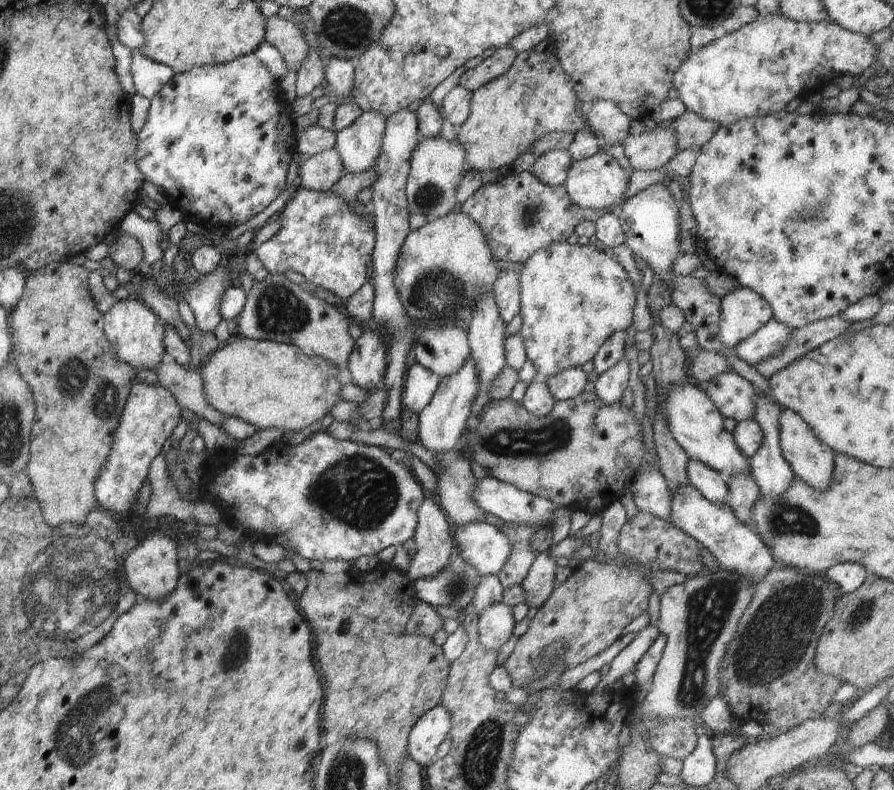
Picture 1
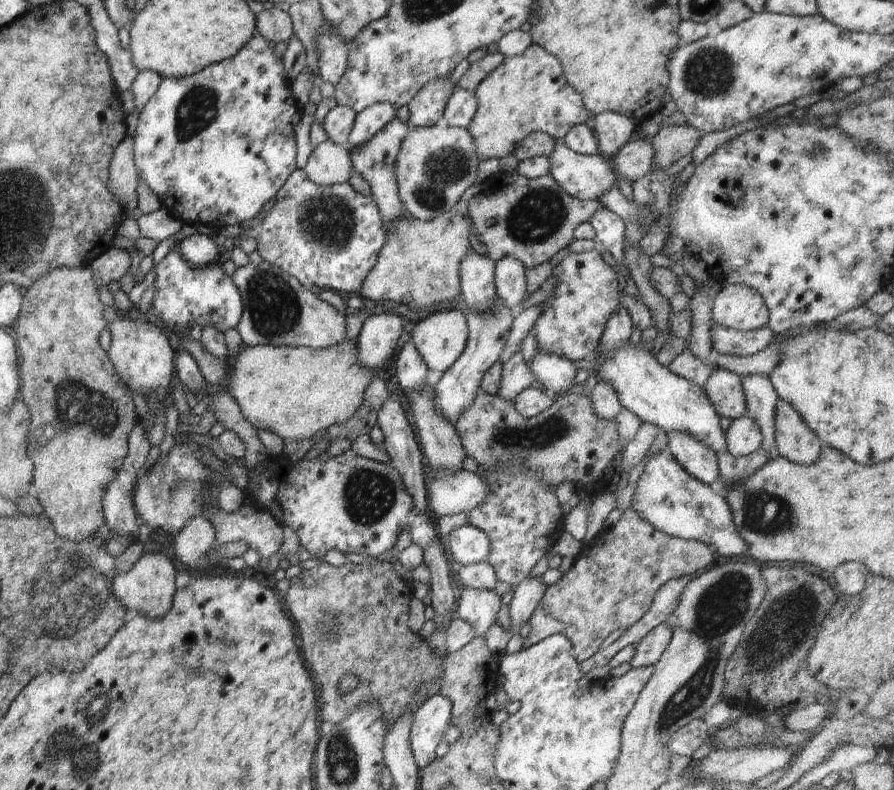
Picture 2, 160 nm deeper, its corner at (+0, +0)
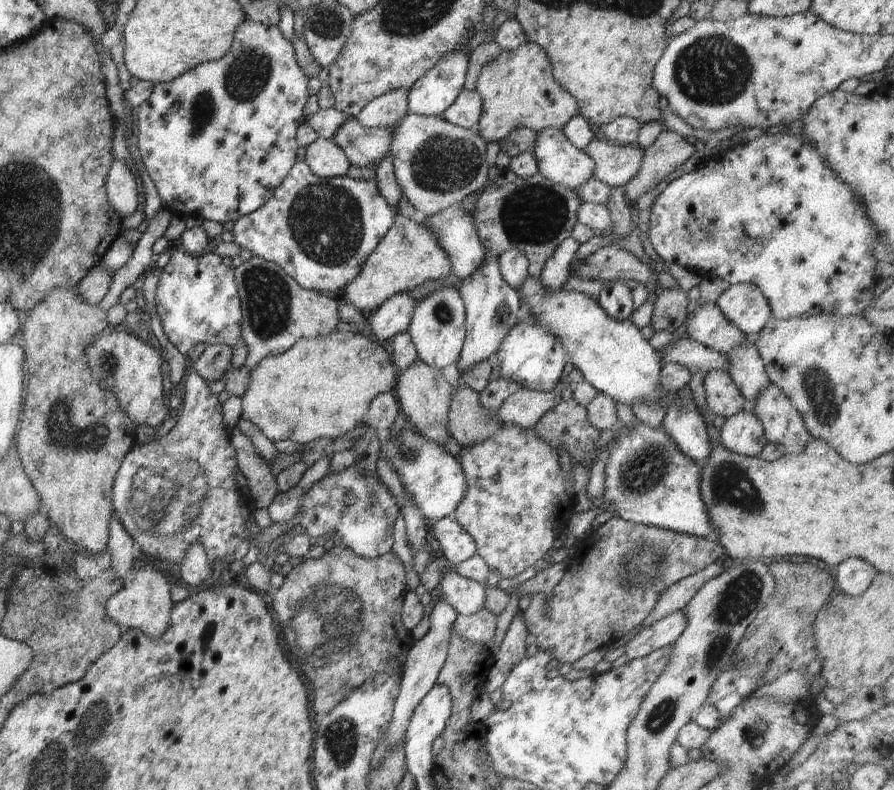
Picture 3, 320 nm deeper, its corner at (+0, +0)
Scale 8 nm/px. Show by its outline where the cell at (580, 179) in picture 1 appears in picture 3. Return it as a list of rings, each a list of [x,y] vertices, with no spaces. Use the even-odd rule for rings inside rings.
[[[557,128],[536,133],[534,150],[542,176],[569,189],[576,189],[593,176],[594,161],[578,150]]]

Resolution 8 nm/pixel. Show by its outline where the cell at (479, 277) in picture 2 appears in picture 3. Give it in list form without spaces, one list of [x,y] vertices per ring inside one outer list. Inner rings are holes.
[[[452,205],[439,213],[428,215],[422,224],[437,238],[438,244],[447,252],[451,260],[451,270],[458,278],[465,279],[479,269],[485,257],[485,248],[477,235],[473,215],[460,205]]]

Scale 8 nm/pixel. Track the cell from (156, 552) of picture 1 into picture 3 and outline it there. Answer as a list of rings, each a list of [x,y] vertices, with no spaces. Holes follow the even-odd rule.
[[[150,566],[142,567],[131,574],[129,581],[106,603],[107,615],[118,623],[122,630],[136,629],[158,640],[169,627],[169,618],[173,607],[171,585],[161,572]]]

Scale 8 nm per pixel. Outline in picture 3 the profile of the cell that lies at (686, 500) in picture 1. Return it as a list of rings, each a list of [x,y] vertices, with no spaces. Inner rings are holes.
[[[640,420],[621,426],[614,430],[615,439],[602,447],[601,455],[608,460],[604,493],[597,504],[633,523],[715,540],[717,531],[709,521],[700,490],[699,464],[675,445],[663,426],[652,428]]]

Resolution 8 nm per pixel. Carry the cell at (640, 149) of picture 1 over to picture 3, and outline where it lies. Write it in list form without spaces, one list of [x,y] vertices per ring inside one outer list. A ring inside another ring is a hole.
[[[597,135],[584,152],[594,161],[593,177],[613,189],[635,177],[644,151],[636,145],[614,144]]]

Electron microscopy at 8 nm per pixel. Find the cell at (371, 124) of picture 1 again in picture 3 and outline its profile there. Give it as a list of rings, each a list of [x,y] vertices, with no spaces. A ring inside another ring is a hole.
[[[406,89],[387,92],[371,100],[356,117],[366,128],[394,128],[409,112]]]

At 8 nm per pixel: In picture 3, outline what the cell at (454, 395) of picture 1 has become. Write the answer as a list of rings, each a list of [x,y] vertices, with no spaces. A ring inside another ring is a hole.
[[[488,249],[484,260],[477,271],[460,281],[458,288],[465,304],[466,336],[461,356],[458,360],[459,373],[465,373],[470,366],[489,359],[499,349],[502,339],[509,334],[510,329],[518,323],[520,310],[520,295],[502,278],[499,269],[499,256]]]

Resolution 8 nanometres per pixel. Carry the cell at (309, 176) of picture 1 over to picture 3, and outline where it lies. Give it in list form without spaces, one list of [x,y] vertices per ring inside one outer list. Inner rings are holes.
[[[318,137],[306,147],[306,164],[322,178],[336,178],[347,174],[351,162],[344,151],[332,140]]]

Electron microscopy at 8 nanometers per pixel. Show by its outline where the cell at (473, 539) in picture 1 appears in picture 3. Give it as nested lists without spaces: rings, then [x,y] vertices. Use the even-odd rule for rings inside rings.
[[[449,516],[436,521],[432,526],[432,534],[440,544],[442,560],[450,566],[477,554],[477,546],[472,536]]]

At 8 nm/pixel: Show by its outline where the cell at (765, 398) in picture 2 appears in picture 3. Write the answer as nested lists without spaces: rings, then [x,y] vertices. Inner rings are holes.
[[[750,340],[750,343],[730,350],[726,356],[729,363],[725,371],[742,393],[746,403],[756,401],[757,396],[771,384],[758,349]]]

